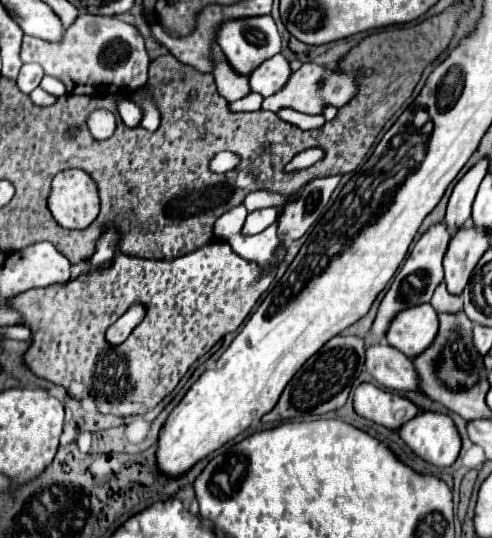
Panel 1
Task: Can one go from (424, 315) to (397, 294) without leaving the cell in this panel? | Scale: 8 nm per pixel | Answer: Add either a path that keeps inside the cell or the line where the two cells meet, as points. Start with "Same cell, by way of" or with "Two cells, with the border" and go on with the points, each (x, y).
Two cells, with the border (385, 342), (389, 326), (400, 313), (403, 313), (406, 309), (413, 309), (429, 303)

